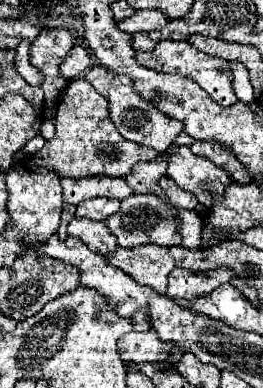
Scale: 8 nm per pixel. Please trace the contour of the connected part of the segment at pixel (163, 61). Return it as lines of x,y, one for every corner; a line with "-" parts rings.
172,40
158,42
156,48
150,54
148,52
136,52
136,60
142,66
146,66
150,70
156,70
156,72
168,72
168,74
180,74
180,76
192,78
194,82
200,84
200,88
204,88
210,94
212,100
216,100
222,106
232,106
238,100
234,96
234,88
232,88
234,78
232,78
232,70
230,70
228,60
208,56
208,54
200,52
198,48
194,48
188,40
182,40
182,42
172,42

